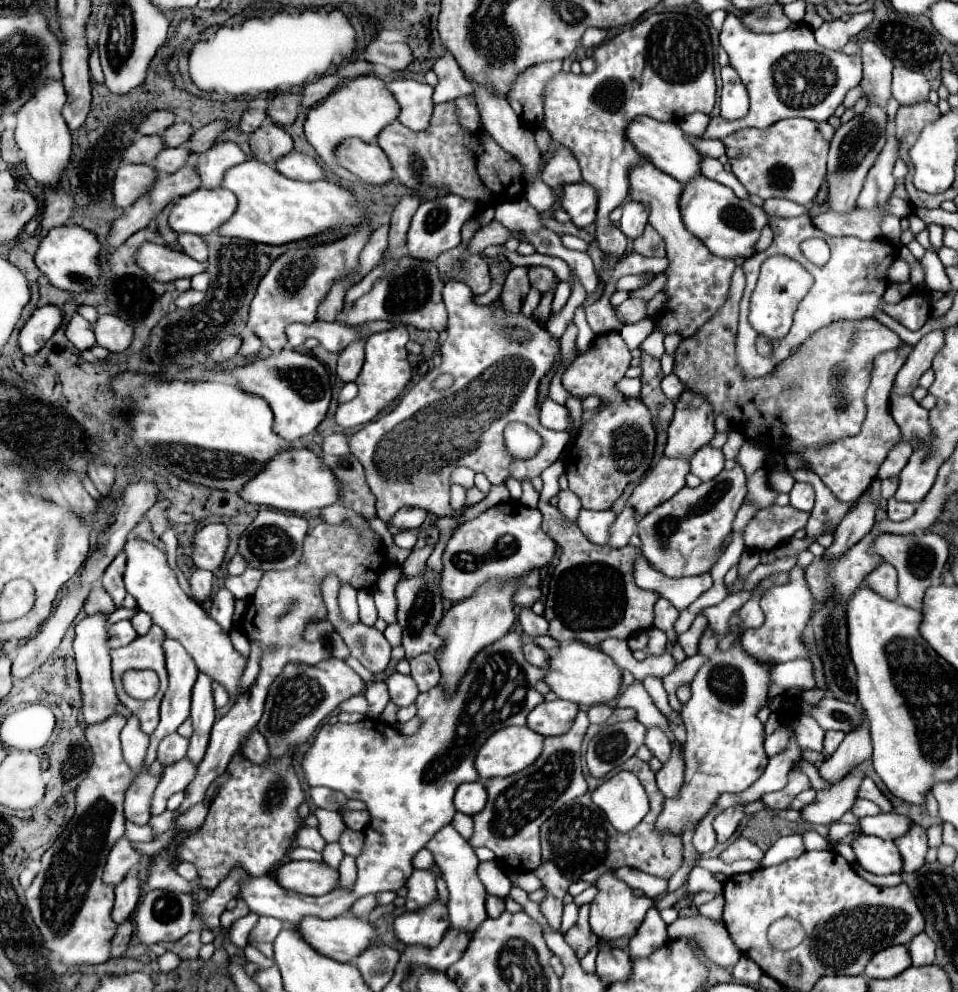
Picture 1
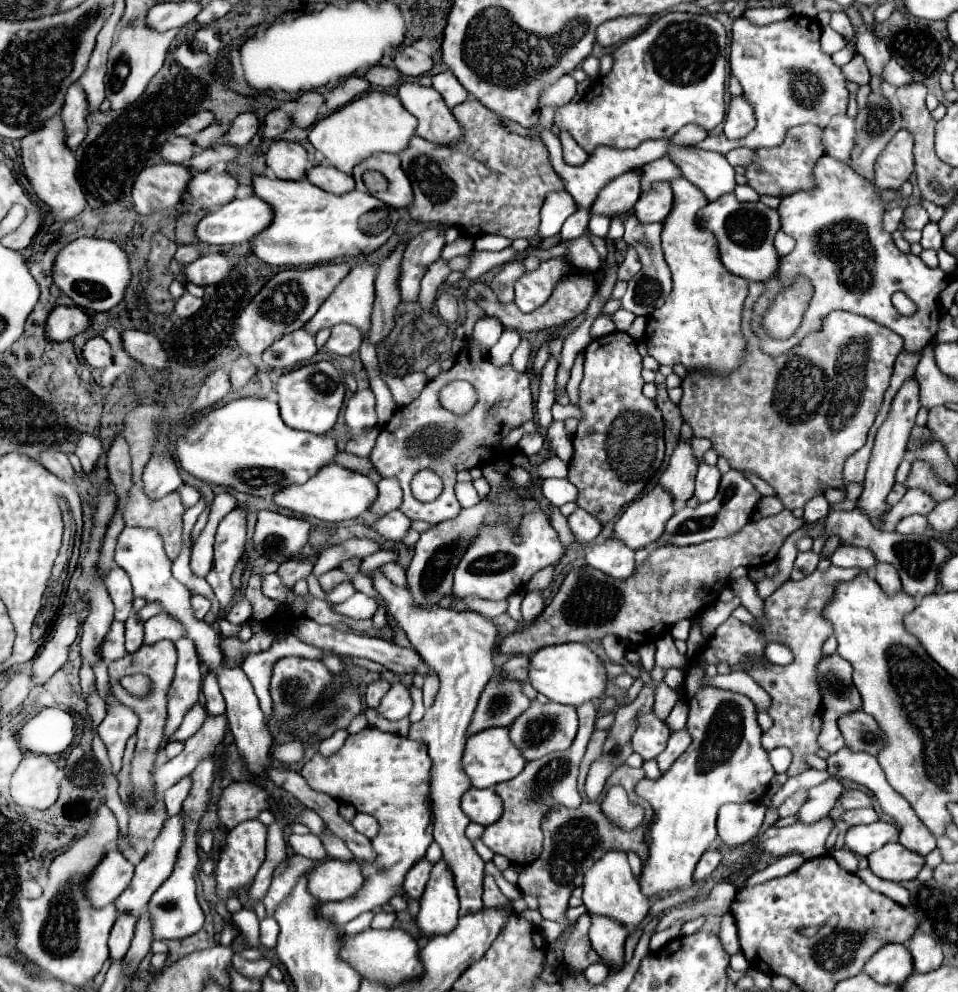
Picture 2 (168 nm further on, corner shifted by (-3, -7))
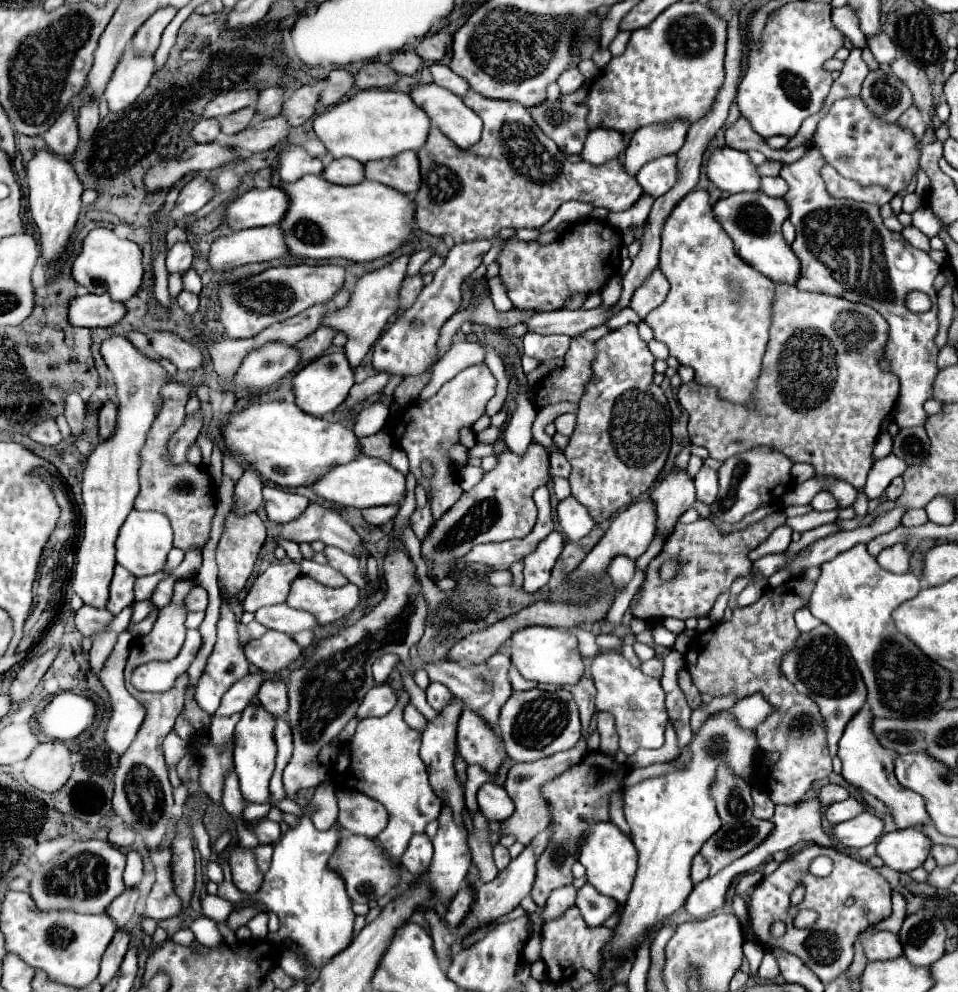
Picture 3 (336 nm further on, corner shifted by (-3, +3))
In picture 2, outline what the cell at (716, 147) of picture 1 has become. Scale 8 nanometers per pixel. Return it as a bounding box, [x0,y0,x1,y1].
[726,148,754,166]

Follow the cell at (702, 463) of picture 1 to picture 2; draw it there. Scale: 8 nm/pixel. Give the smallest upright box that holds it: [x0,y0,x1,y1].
[694,462,722,502]

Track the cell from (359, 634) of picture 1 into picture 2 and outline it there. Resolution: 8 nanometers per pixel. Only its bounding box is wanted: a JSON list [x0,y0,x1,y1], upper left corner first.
[318,568,352,592]

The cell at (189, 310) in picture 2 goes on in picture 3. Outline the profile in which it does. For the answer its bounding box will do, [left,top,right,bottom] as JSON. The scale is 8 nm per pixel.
[176,290,198,314]

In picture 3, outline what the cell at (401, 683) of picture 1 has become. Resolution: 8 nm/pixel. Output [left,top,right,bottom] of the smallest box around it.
[356,686,396,720]

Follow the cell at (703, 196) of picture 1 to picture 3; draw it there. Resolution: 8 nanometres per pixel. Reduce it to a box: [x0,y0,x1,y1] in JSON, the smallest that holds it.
[714,192,800,284]

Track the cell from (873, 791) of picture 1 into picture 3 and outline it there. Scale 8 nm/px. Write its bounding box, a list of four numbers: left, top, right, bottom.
[818,784,848,806]

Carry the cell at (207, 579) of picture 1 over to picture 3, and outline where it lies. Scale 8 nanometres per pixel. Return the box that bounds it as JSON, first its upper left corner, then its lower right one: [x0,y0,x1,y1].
[184,586,208,612]

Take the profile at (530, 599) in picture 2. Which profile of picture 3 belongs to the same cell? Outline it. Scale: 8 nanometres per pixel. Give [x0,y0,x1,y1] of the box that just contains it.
[524,532,564,592]

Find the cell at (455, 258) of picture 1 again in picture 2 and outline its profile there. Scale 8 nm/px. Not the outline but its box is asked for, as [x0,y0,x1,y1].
[466,274,596,332]

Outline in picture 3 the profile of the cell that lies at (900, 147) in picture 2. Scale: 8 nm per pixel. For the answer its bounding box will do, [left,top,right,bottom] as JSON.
[900,106,926,138]

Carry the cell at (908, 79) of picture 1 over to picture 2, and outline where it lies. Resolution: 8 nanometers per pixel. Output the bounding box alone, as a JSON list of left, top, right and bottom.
[882,60,912,88]

